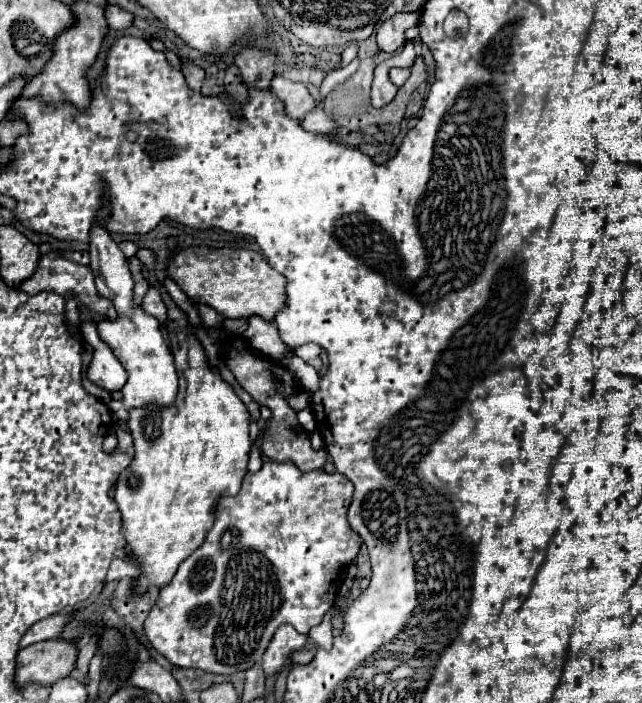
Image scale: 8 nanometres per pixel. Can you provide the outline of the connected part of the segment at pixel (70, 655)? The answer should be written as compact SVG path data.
M63 637L47 639L23 647L17 655L17 685L43 683L53 685L57 679L71 675L77 661L75 641Z

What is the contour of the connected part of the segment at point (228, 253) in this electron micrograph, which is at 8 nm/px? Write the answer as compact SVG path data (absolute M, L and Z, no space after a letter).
M181 249L171 257L167 277L171 277L193 303L209 305L231 319L259 315L265 321L273 321L273 315L279 313L279 305L283 305L283 285L287 283L281 273L275 273L275 269L267 265L261 253L249 249Z

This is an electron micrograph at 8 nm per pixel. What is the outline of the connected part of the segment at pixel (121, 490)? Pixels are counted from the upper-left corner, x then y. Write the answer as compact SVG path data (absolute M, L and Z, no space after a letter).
M175 331L169 333L169 341L179 377L179 393L171 407L147 403L145 407L129 411L127 427L133 435L135 457L131 465L119 475L115 491L115 503L123 515L127 545L131 547L133 559L143 571L135 585L137 593L145 593L151 585L167 585L177 573L179 563L185 561L191 551L201 547L207 531L211 529L217 499L239 493L251 451L249 411L237 397L235 389L209 367L199 339L191 331Z

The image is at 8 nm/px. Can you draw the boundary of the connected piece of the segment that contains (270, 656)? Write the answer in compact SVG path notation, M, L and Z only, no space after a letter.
M281 625L275 631L267 651L263 653L263 661L261 661L263 671L267 675L275 675L277 671L281 671L283 665L289 661L289 655L293 651L303 649L305 643L307 643L307 635L297 633L291 625Z

